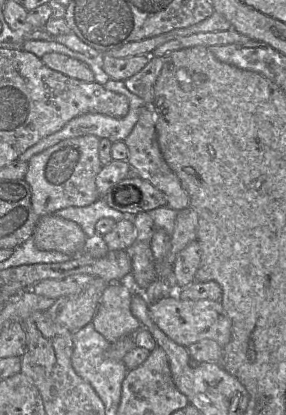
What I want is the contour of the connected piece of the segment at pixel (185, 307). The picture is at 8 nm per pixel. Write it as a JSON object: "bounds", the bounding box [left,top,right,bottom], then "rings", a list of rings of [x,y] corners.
{"bounds":[149,295,232,347],"rings":[[[176,295],[162,298],[149,305],[154,323],[176,344],[188,347],[203,339],[212,339],[224,347],[231,338],[232,322],[220,301],[208,299],[182,300]]]}

